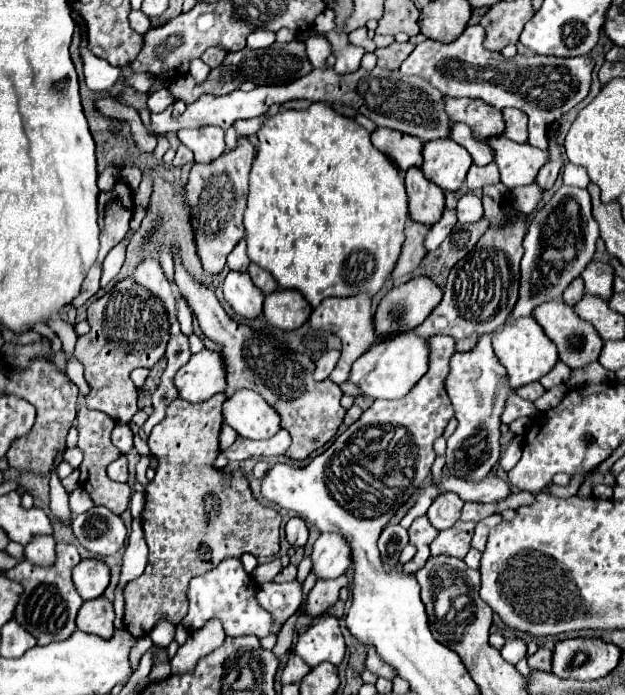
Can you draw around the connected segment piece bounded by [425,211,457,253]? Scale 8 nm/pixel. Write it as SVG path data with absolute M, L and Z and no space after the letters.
M445 211L443 217L441 217L441 219L429 229L429 233L425 235L425 249L427 249L427 253L435 251L435 249L443 243L443 239L451 233L451 229L453 229L455 223L457 223L455 211Z

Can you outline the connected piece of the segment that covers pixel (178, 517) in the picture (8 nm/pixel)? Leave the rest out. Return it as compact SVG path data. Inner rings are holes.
M217 393L213 395L211 399L207 401L201 401L201 403L189 403L189 401L183 401L183 399L175 399L169 407L167 407L167 415L165 419L155 425L153 433L151 433L151 441L149 441L149 449L151 453L157 457L159 465L157 465L157 473L155 473L155 479L147 485L145 489L145 509L141 513L141 519L143 519L143 531L145 531L145 541L149 545L149 561L147 561L147 567L145 567L145 573L127 583L125 587L125 617L123 617L123 623L125 623L125 629L131 631L133 637L147 637L151 633L151 629L161 621L161 619L167 619L169 623L177 625L185 615L187 615L187 587L189 587L189 581L197 575L203 575L207 571L211 571L213 567L219 565L219 561L227 559L227 557L235 557L239 559L243 553L251 553L255 557L275 557L279 553L279 525L281 525L281 515L271 509L271 507L263 507L257 499L251 499L251 501L245 501L245 481L247 477L243 473L225 473L225 471L219 471L217 467L213 467L209 461L203 461L203 459L217 459L219 455L219 431L221 431L221 425L223 425L223 415L221 415L221 405L227 397L223 393Z

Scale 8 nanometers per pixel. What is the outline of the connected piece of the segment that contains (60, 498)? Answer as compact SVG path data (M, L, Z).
M64 450L60 451L55 458L53 468L50 472L50 503L49 507L51 513L65 521L69 517L69 495L65 493L63 485L61 485L61 479L56 474L56 468L60 462L63 461Z

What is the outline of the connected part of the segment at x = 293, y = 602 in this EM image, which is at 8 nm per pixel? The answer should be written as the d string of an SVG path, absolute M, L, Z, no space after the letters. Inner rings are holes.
M261 583L257 601L273 615L273 629L271 633L279 633L285 621L299 609L303 595L301 595L301 583Z

